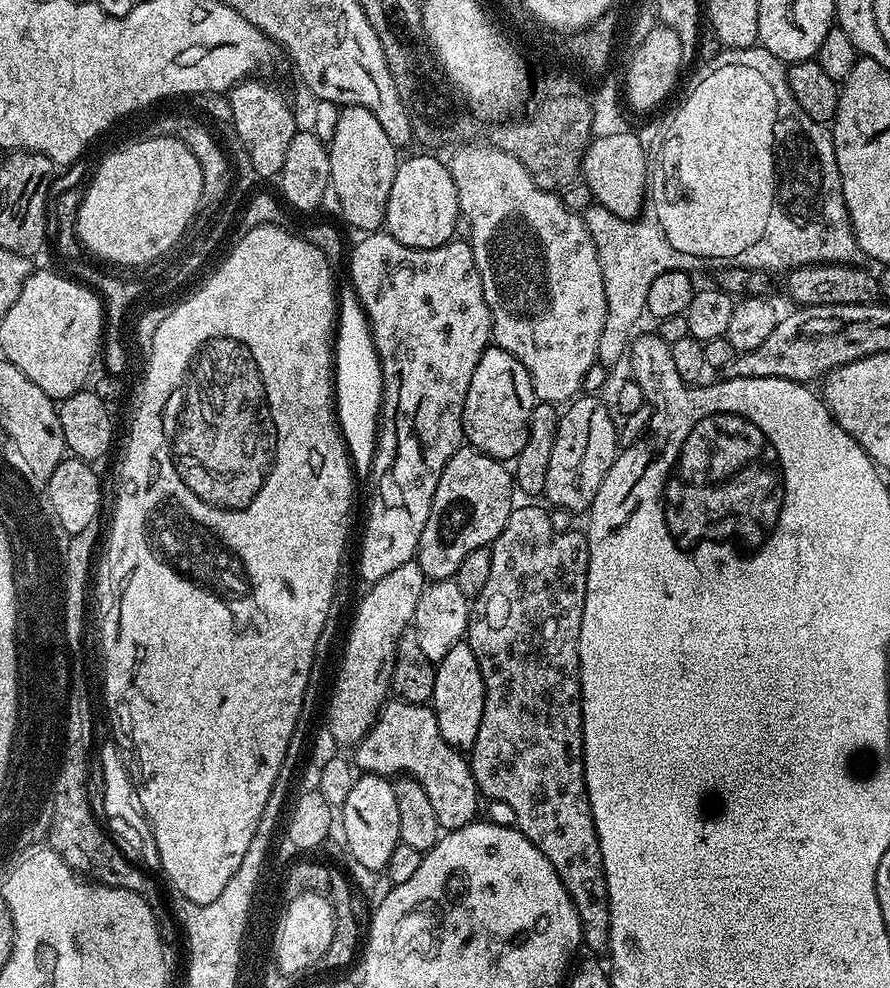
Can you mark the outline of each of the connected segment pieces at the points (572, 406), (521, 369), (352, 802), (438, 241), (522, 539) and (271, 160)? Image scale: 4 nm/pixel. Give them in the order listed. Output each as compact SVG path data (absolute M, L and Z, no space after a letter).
M584 394L573 399L563 409L558 434L554 438L554 454L550 454L550 470L546 474L546 486L542 493L543 499L548 499L547 503L552 508L565 508L573 514L580 514L583 508L584 511L591 509L600 493L602 478L606 478L615 465L618 455L616 424L612 421L613 413L610 408L608 413L607 406L600 399L596 394Z
M490 346L478 362L474 378L470 378L470 390L466 390L466 402L462 410L464 440L490 458L515 461L522 446L526 446L530 414L537 403L526 366L522 366L514 354Z
M357 775L350 794L346 795L342 813L344 813L344 840L348 843L352 860L373 874L387 869L390 854L394 854L394 846L400 843L398 798L393 781L387 776Z
M412 156L396 165L390 202L386 202L384 228L388 235L411 248L437 248L456 236L456 223L462 219L458 190L447 163L436 156Z
M536 502L524 503L528 504L522 505L521 508L520 505L513 507L502 534L498 534L498 538L490 546L492 552L490 576L470 604L466 643L470 646L470 650L474 650L474 658L478 658L478 666L482 670L482 682L484 683L482 722L478 726L478 738L474 738L474 746L470 750L470 763L474 782L481 797L488 799L489 796L490 799L505 804L512 811L513 818L516 819L513 820L515 827L519 828L520 833L530 842L534 842L534 846L538 846L538 850L542 850L542 854L546 854L546 858L550 858L550 866L554 866L554 870L558 870L558 878L562 878L572 905L580 915L580 934L583 943L589 944L592 948L604 950L608 946L610 906L606 890L606 874L602 866L602 850L590 810L588 787L584 781L584 715L580 705L580 655L578 654L582 610L586 602L586 578L590 571L590 540L585 533L583 536L579 530L556 532L554 526L550 526L547 507L539 508Z
M249 78L240 81L229 95L230 107L233 110L231 127L236 127L236 136L252 163L252 168L260 176L279 177L282 162L286 162L286 150L290 138L298 131L296 116L284 96L272 84L261 78Z

